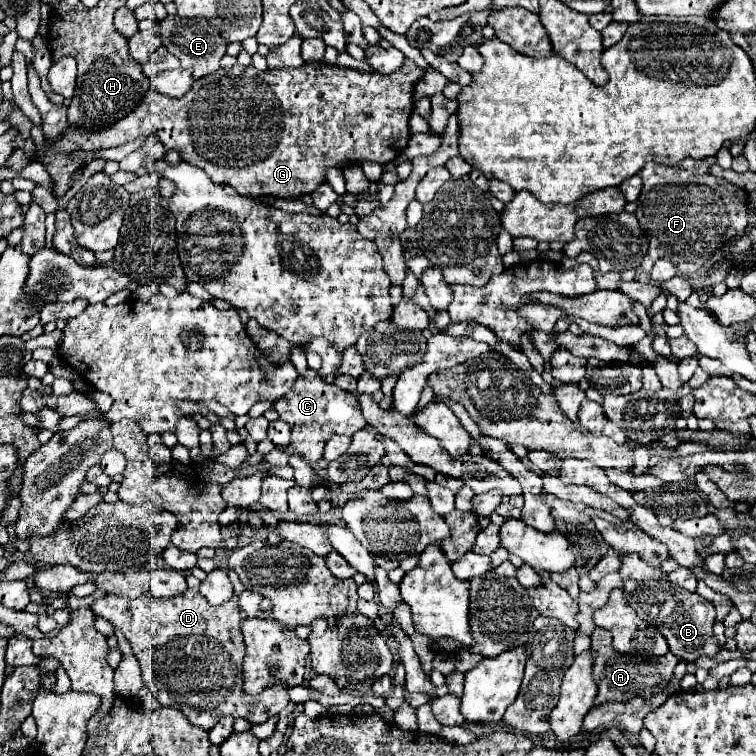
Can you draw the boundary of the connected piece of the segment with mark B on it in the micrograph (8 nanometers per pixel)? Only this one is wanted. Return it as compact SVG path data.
M636 553L622 555L620 577L624 581L624 593L628 603L638 611L638 615L652 623L668 641L670 651L684 661L694 661L700 655L716 657L720 653L720 643L712 633L712 625L716 621L716 609L710 601L700 597L698 593L684 591L668 581L662 571L648 567Z

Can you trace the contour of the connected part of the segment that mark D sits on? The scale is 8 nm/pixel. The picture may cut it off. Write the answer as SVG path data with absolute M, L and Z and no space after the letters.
M194 589L172 599L156 599L152 593L144 593L138 599L106 595L96 599L90 609L110 621L130 641L134 657L140 661L144 685L158 697L160 705L180 709L202 729L212 729L224 715L264 723L264 719L280 713L288 703L284 683L268 687L262 697L248 697L242 691L244 641L236 597L212 607Z

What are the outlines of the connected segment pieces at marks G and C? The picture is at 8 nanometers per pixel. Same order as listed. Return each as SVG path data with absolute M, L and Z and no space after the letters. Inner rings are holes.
M410 59L406 61L406 65L402 65L390 75L360 73L356 69L336 67L322 61L310 61L296 69L282 67L256 71L256 67L252 65L218 69L216 73L194 81L190 91L180 99L166 97L150 89L140 107L136 107L132 113L128 113L124 119L116 121L108 129L84 131L78 127L68 127L68 131L64 131L60 139L46 141L44 159L36 159L44 163L44 167L56 181L54 195L62 197L70 189L70 175L84 165L80 161L66 161L66 153L76 149L108 149L134 141L142 135L156 135L166 151L176 149L182 161L200 167L212 181L230 183L240 195L298 199L326 183L326 171L330 167L344 169L362 161L374 161L384 165L394 161L404 151L410 139L408 119L414 111L412 89L416 79L420 77L420 69Z
M320 377L298 379L294 383L294 387L288 391L288 395L280 397L274 403L274 409L278 411L280 419L286 421L292 429L290 445L292 445L294 453L302 455L308 461L322 459L324 445L326 445L326 441L330 439L332 433L354 435L358 429L362 429L366 425L366 419L362 417L360 403L358 403L356 395L342 391L334 383L326 383Z

